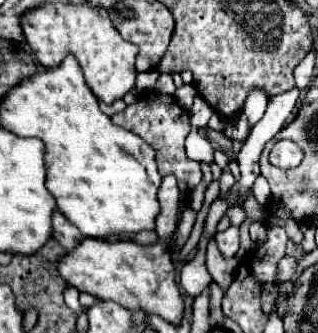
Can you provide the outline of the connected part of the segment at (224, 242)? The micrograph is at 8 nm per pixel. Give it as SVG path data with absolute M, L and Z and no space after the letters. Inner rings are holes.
M229 226L225 232L217 232L217 246L225 258L233 258L239 250L239 226Z

